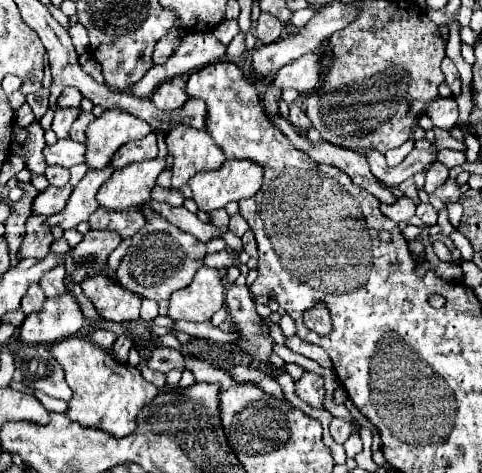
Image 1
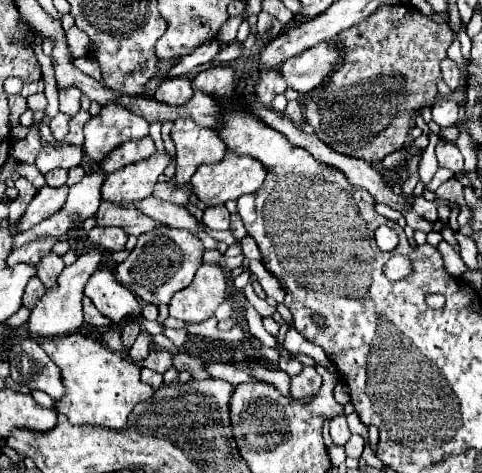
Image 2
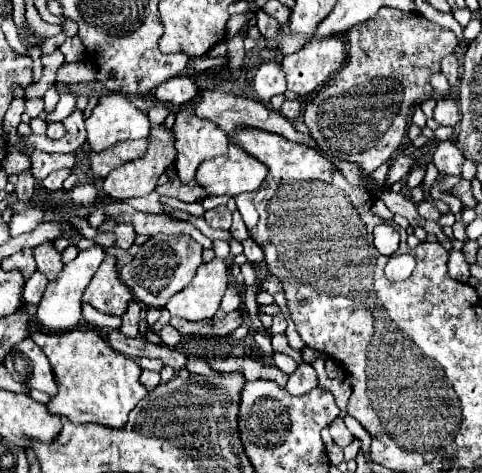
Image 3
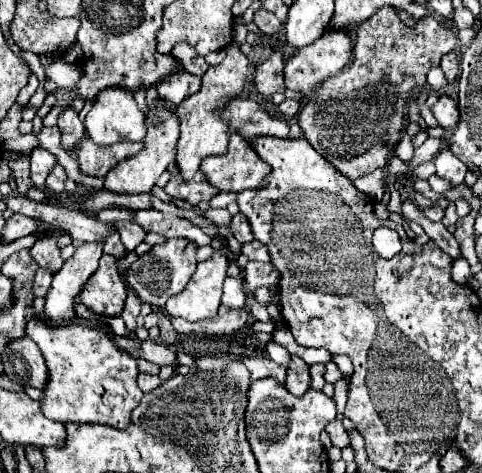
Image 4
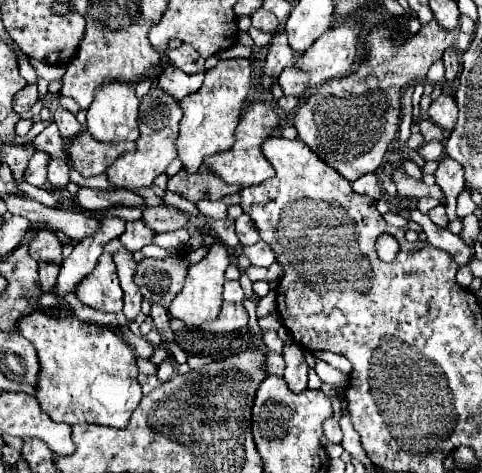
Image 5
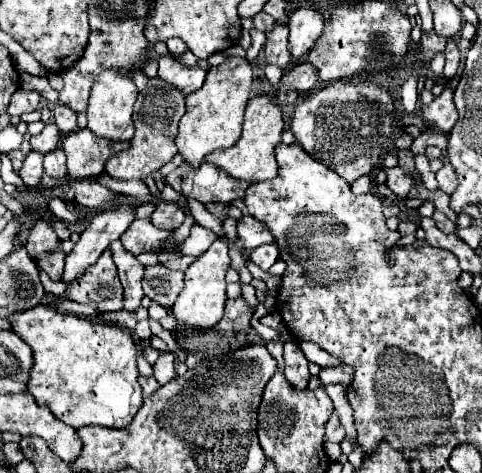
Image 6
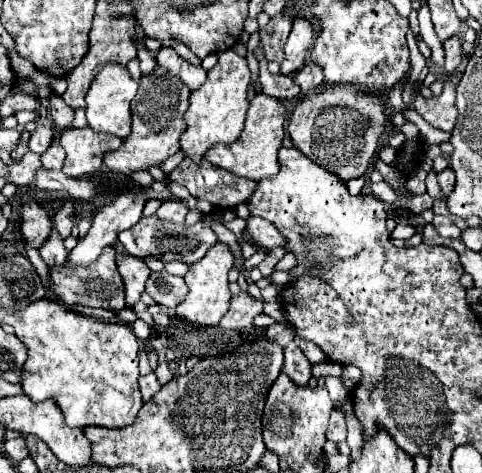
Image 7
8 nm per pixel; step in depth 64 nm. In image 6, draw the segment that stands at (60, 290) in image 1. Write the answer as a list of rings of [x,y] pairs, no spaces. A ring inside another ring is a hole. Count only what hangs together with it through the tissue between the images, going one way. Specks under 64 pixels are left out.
[[[34,218],[34,224],[30,228],[30,236],[28,236],[28,242],[26,242],[30,256],[38,256],[40,252],[52,250],[58,244],[60,244],[60,240],[58,240],[56,232],[52,230],[50,222],[44,220],[44,218]]]

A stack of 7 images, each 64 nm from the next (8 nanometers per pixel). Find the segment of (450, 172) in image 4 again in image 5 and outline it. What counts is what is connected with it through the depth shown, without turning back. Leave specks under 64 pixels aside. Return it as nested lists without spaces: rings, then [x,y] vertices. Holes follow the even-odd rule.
[[[444,156],[434,176],[436,176],[436,184],[446,196],[448,218],[454,220],[456,218],[456,198],[464,190],[464,168],[460,168],[460,164],[456,164],[456,160],[452,160],[450,156]]]

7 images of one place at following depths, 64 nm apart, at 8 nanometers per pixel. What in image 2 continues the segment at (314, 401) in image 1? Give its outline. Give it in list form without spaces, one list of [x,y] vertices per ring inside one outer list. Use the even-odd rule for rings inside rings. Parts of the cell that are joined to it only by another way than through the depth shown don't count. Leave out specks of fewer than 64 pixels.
[[[304,366],[300,374],[292,376],[290,380],[290,394],[292,398],[308,398],[318,392],[322,386],[322,376],[316,372],[314,366]]]

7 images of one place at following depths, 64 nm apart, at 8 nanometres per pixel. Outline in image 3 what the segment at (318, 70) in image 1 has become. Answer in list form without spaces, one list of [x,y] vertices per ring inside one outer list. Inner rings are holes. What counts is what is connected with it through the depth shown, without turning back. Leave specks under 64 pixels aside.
[[[324,36],[324,40],[312,40],[300,52],[284,56],[282,70],[286,74],[288,90],[298,96],[314,92],[344,66],[346,54],[342,36]]]

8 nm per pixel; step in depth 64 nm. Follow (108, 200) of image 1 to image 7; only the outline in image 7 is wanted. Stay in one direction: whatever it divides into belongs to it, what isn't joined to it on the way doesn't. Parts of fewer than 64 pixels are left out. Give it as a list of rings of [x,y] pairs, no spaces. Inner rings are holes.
[[[160,64],[150,74],[142,74],[140,88],[132,100],[132,132],[124,138],[124,144],[118,150],[104,156],[104,164],[114,174],[128,176],[134,170],[146,170],[148,166],[160,166],[166,158],[178,152],[180,136],[186,128],[184,112],[188,108],[190,88],[180,84],[174,76],[168,76]]]

